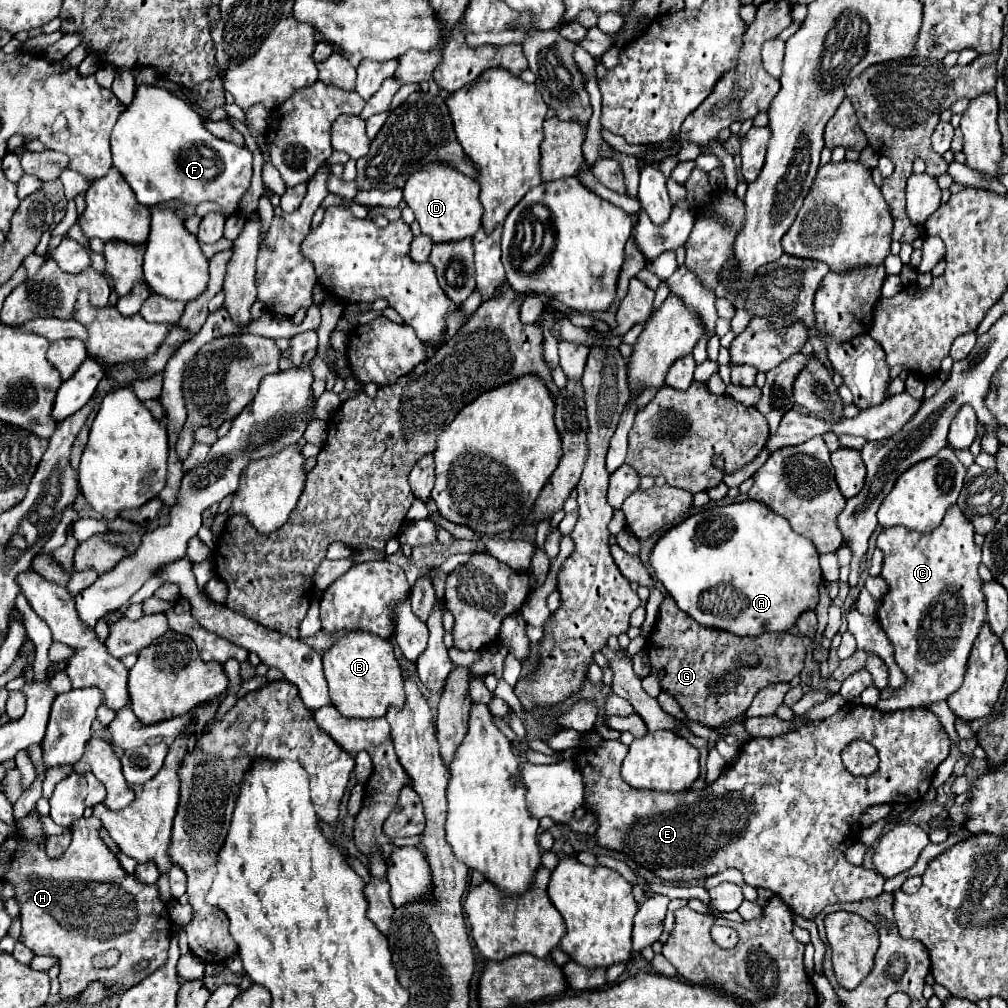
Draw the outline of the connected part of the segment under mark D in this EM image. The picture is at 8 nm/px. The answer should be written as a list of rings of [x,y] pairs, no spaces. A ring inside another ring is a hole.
[[[438,161],[414,173],[404,187],[404,199],[408,207],[414,211],[422,233],[428,235],[434,243],[462,241],[466,237],[472,237],[480,229],[484,211],[482,211],[478,193],[480,193],[480,187],[478,183],[474,183],[474,179]]]

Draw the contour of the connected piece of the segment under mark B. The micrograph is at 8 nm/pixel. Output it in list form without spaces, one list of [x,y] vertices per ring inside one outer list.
[[[352,631],[336,639],[334,647],[322,657],[324,675],[330,687],[332,705],[346,719],[376,719],[384,717],[390,707],[406,703],[402,669],[394,657],[394,647],[388,639],[364,631]]]

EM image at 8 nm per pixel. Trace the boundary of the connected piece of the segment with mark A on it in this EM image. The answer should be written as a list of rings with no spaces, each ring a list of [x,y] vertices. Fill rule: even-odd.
[[[752,499],[706,509],[672,527],[658,539],[650,555],[650,565],[654,567],[658,581],[668,589],[684,613],[704,627],[724,629],[738,637],[788,631],[804,611],[816,609],[820,599],[818,587],[822,583],[822,571],[814,543],[804,535],[798,535],[786,519]]]

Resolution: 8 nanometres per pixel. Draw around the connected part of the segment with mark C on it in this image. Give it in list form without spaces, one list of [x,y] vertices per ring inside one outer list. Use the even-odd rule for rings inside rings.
[[[954,505],[946,513],[942,525],[932,533],[918,532],[917,535],[917,532],[902,526],[888,527],[878,535],[876,545],[884,551],[882,577],[890,585],[888,595],[882,599],[878,621],[894,645],[898,667],[906,675],[906,683],[896,689],[890,698],[880,699],[876,708],[880,711],[896,711],[928,707],[930,703],[946,701],[954,691],[958,691],[958,687],[962,687],[972,643],[978,637],[982,623],[986,623],[986,601],[982,595],[982,579],[978,575],[980,547],[974,543],[974,525]]]

